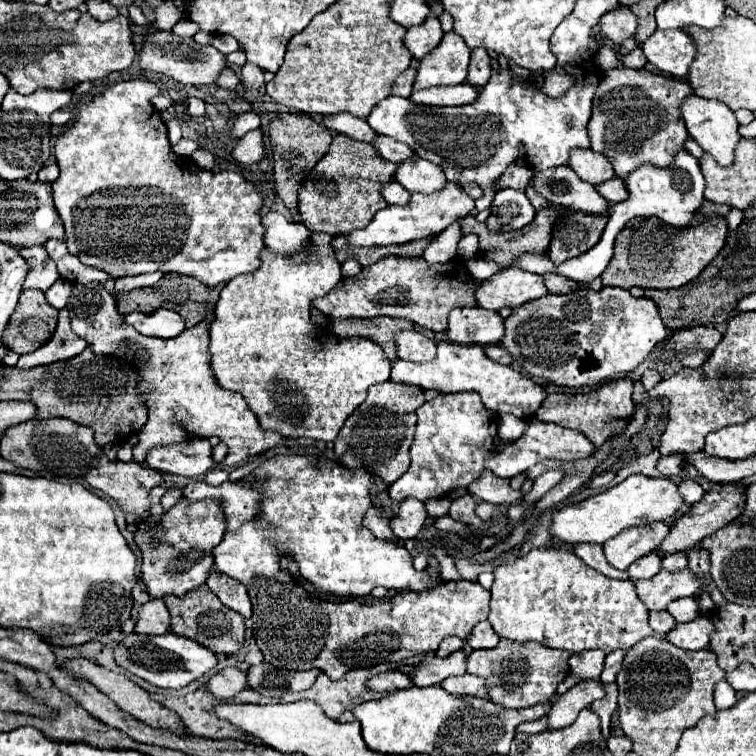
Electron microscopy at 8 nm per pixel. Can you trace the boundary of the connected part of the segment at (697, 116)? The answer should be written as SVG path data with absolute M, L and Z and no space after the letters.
M688 95L684 101L682 101L682 119L686 123L686 129L690 133L690 137L706 151L710 153L720 165L730 165L734 161L734 147L740 139L738 135L738 121L734 117L734 113L720 101L716 99L704 99L704 97L698 97L698 95Z

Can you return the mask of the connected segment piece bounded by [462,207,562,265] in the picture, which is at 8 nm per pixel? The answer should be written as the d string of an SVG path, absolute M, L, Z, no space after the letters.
M544 207L544 209L540 209L536 213L534 221L530 225L526 225L524 229L508 231L508 233L488 233L486 223L478 223L472 215L468 215L468 217L462 219L462 231L464 231L464 235L474 231L480 237L480 253L484 257L488 257L488 259L492 259L492 261L496 261L500 265L508 265L512 259L516 259L522 253L544 253L544 251L548 251L550 239L552 239L552 227L558 221L558 217L562 217L562 211L560 209Z

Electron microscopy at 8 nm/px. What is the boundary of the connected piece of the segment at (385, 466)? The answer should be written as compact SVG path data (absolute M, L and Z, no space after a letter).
M394 381L372 385L368 389L366 401L354 409L334 439L334 453L338 461L348 469L360 467L372 475L382 477L386 483L394 483L408 471L408 449L414 441L416 409L424 401L424 391L414 385L402 385Z

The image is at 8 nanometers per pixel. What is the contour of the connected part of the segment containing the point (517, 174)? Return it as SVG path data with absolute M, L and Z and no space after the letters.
M518 159L518 161L514 161L514 163L504 171L502 179L498 179L498 187L500 187L500 189L502 189L502 187L512 187L512 189L524 191L524 189L528 187L532 175L534 175L532 165L528 165L524 159Z

